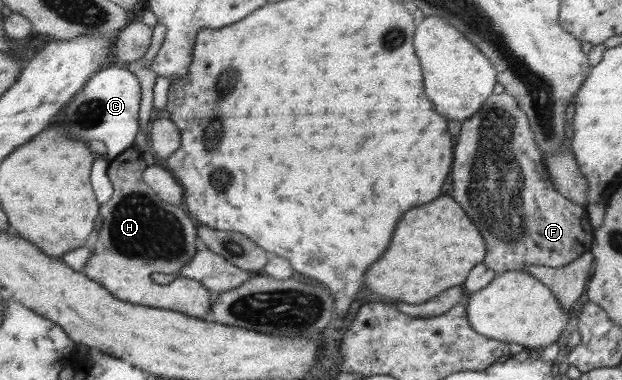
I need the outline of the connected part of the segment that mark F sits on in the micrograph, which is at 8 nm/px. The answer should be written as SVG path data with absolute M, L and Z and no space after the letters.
M492 94L483 108L473 114L473 118L463 122L461 134L455 144L451 178L455 180L451 182L451 198L467 212L467 216L481 232L486 246L484 263L495 274L524 270L527 265L561 268L589 252L594 245L594 228L589 222L586 208L557 192L542 151L537 147L529 119L510 94Z

